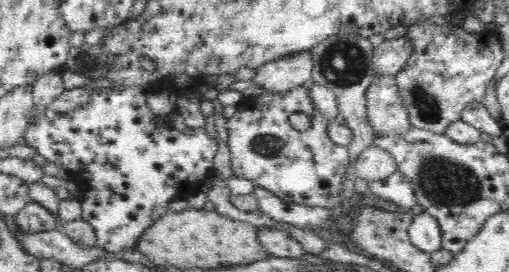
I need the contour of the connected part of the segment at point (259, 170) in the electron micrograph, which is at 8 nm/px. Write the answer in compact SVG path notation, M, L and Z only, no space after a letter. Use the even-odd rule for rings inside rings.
M303 86L280 94L243 97L236 112L225 122L232 174L250 180L284 201L340 211L341 206L351 204L354 194L354 191L345 193L351 153L348 146L335 144L331 139L328 123L315 110ZM297 112L309 118L309 126L303 130L297 130L289 122Z

